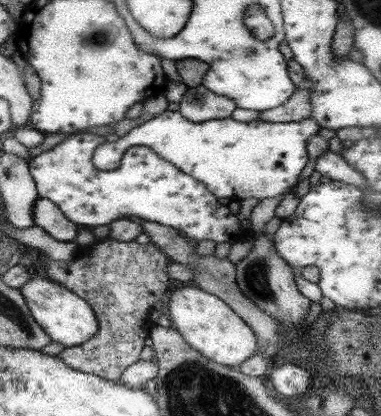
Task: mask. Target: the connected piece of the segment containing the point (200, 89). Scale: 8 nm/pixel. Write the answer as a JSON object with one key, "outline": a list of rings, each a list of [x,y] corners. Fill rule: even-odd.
{"outline":[[[202,84],[187,88],[178,103],[180,115],[192,123],[230,118],[233,109],[236,104],[230,98],[214,95]]]}

